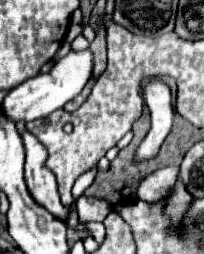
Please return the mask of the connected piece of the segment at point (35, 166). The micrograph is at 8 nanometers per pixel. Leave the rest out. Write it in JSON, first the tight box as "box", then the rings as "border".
{"box":[17,122,71,220],"border":[[[19,122],[17,130],[19,130],[21,138],[23,138],[25,152],[27,152],[25,182],[27,182],[29,194],[33,196],[33,200],[37,204],[41,204],[43,208],[47,208],[55,218],[67,220],[71,208],[61,204],[55,176],[45,168],[45,154],[47,154],[45,146],[25,130],[25,124]]]}

